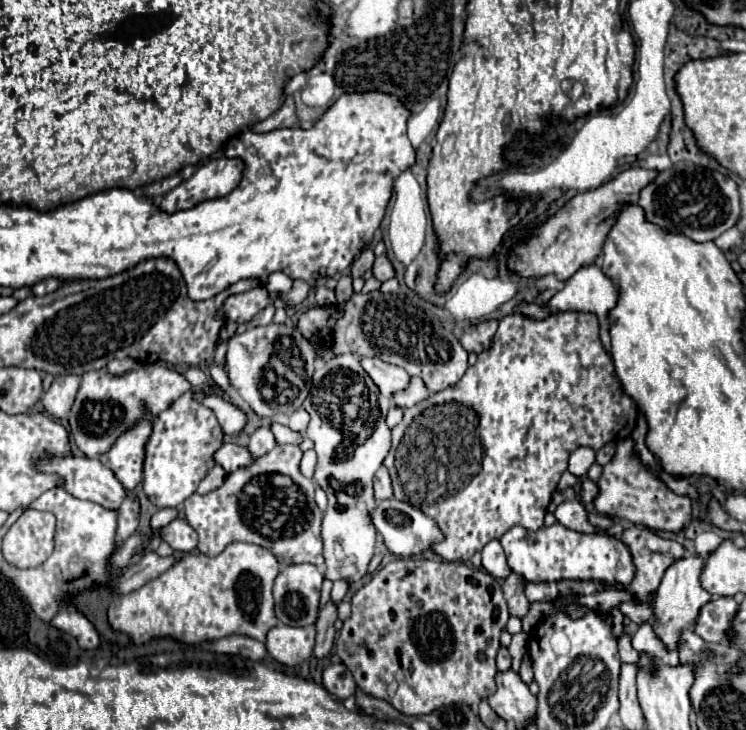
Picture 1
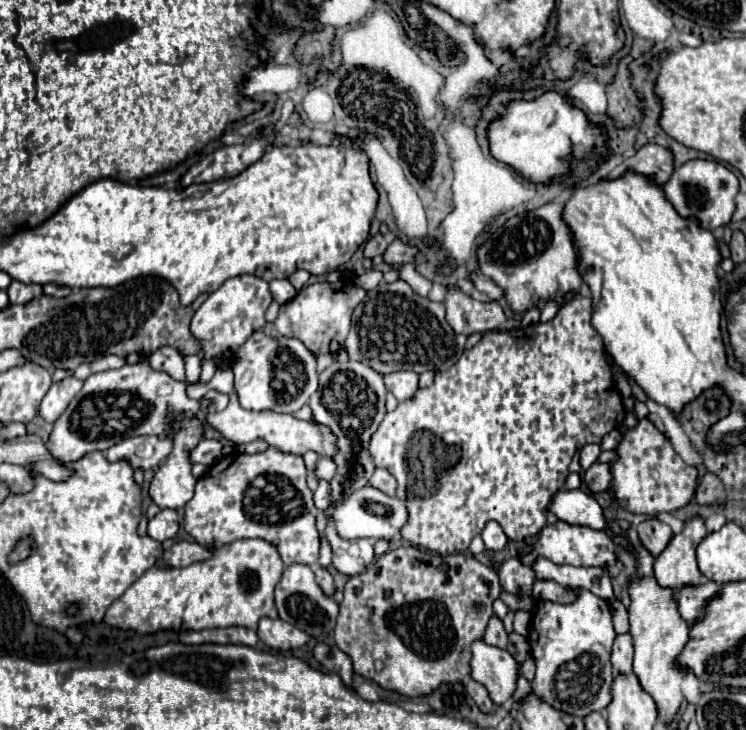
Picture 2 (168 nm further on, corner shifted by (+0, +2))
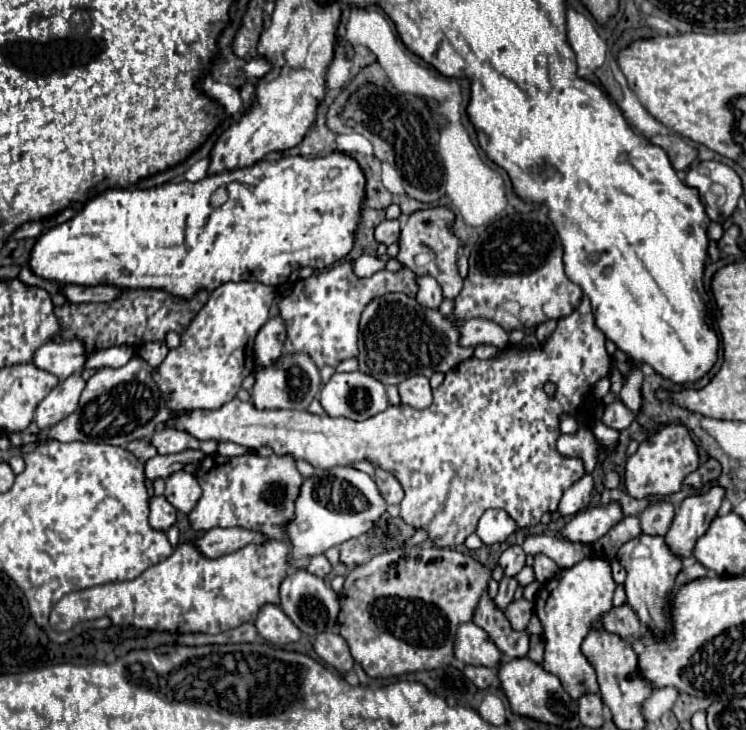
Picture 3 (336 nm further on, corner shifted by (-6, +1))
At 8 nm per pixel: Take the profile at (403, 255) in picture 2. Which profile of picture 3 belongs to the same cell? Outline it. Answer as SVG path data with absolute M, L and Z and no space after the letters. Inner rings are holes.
M446 206L416 210L410 214L406 226L400 234L400 252L398 262L410 268L418 276L432 276L444 290L444 298L454 298L462 290L462 278L456 268L456 252L460 240L454 236L452 226L456 222L456 214Z

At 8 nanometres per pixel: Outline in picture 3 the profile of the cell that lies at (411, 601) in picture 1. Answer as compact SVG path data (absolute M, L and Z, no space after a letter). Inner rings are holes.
M406 546L378 554L368 562L354 566L346 576L340 594L340 636L350 646L352 658L364 668L370 678L400 676L416 670L434 670L452 664L454 628L470 622L474 608L488 586L490 568L450 548L418 548Z

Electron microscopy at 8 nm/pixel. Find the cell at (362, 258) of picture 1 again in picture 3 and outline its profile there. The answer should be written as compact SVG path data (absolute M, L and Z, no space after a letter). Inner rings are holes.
M382 220L378 226L376 226L376 240L380 244L394 244L398 242L400 238L400 222L398 220Z

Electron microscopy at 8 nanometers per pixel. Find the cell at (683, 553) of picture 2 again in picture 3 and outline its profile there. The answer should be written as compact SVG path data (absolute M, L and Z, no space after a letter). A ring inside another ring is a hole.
M712 486L708 492L700 492L682 500L672 526L666 532L666 540L670 540L670 548L674 548L678 556L692 556L694 540L706 532L706 524L710 524L710 516L718 512L724 492L726 490L722 486Z

